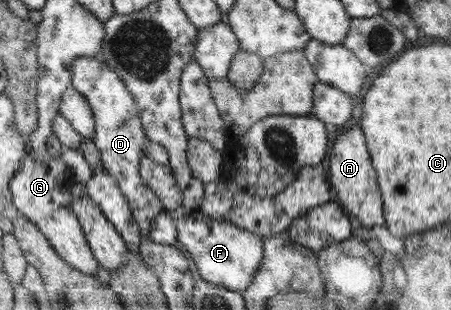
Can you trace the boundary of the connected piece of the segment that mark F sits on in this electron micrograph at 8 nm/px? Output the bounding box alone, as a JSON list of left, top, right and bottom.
[165,205,263,292]

